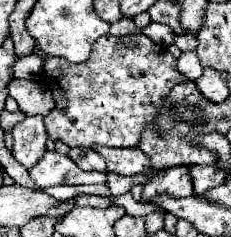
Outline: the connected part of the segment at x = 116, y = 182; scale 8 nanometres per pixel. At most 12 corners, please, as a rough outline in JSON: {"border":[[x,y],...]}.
{"border":[[109,174],[107,188],[113,196],[145,184],[145,174]]}

